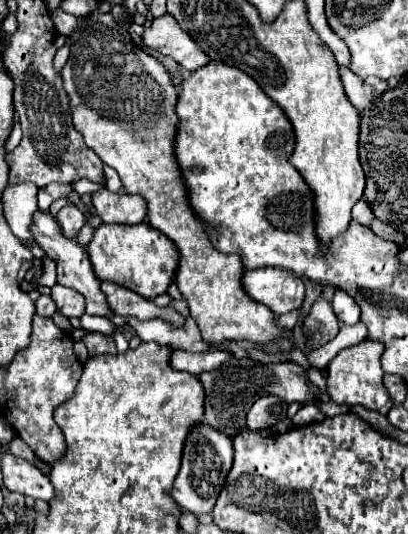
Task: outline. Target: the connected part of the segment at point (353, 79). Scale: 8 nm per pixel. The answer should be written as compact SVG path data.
M340 66L340 78L342 78L342 84L344 84L346 96L350 98L350 102L360 112L368 110L388 90L388 84L384 80L374 78L374 76L362 80L346 66Z

